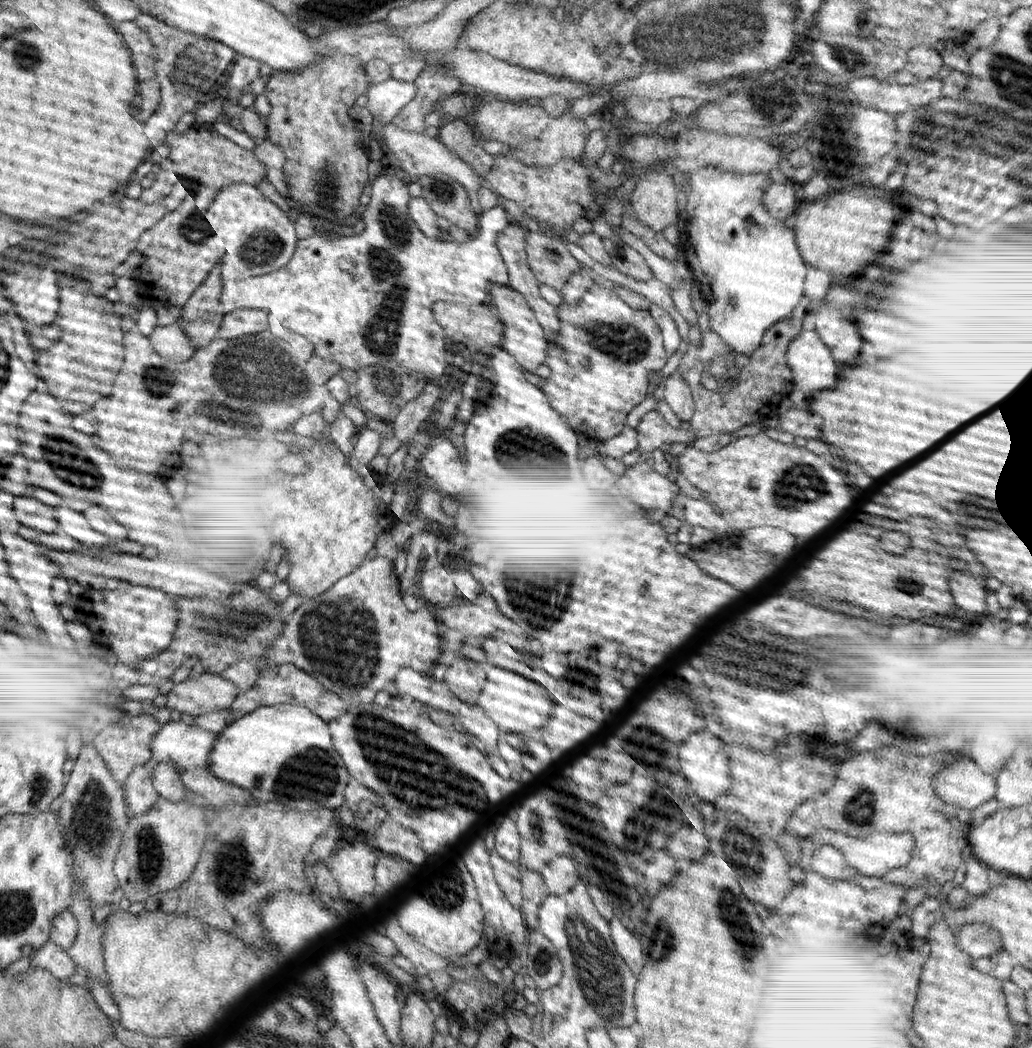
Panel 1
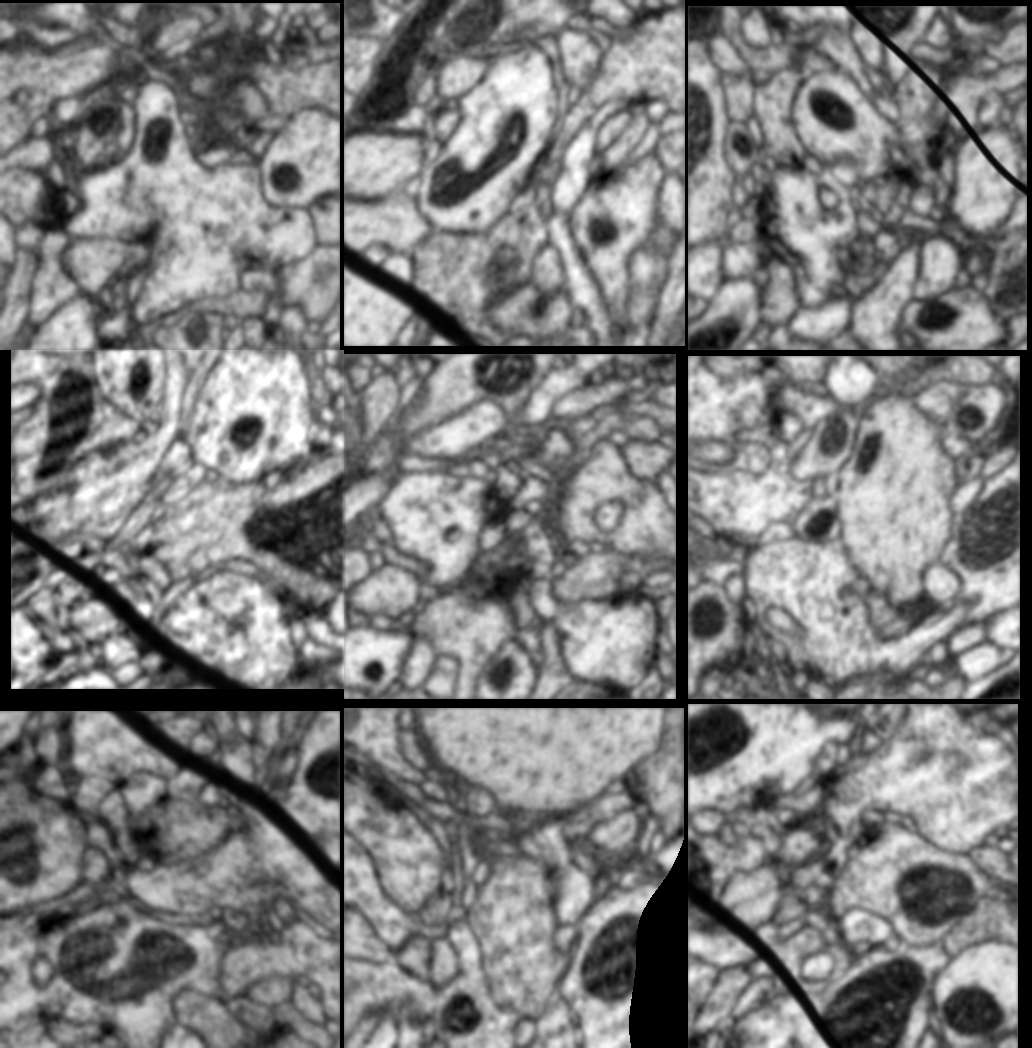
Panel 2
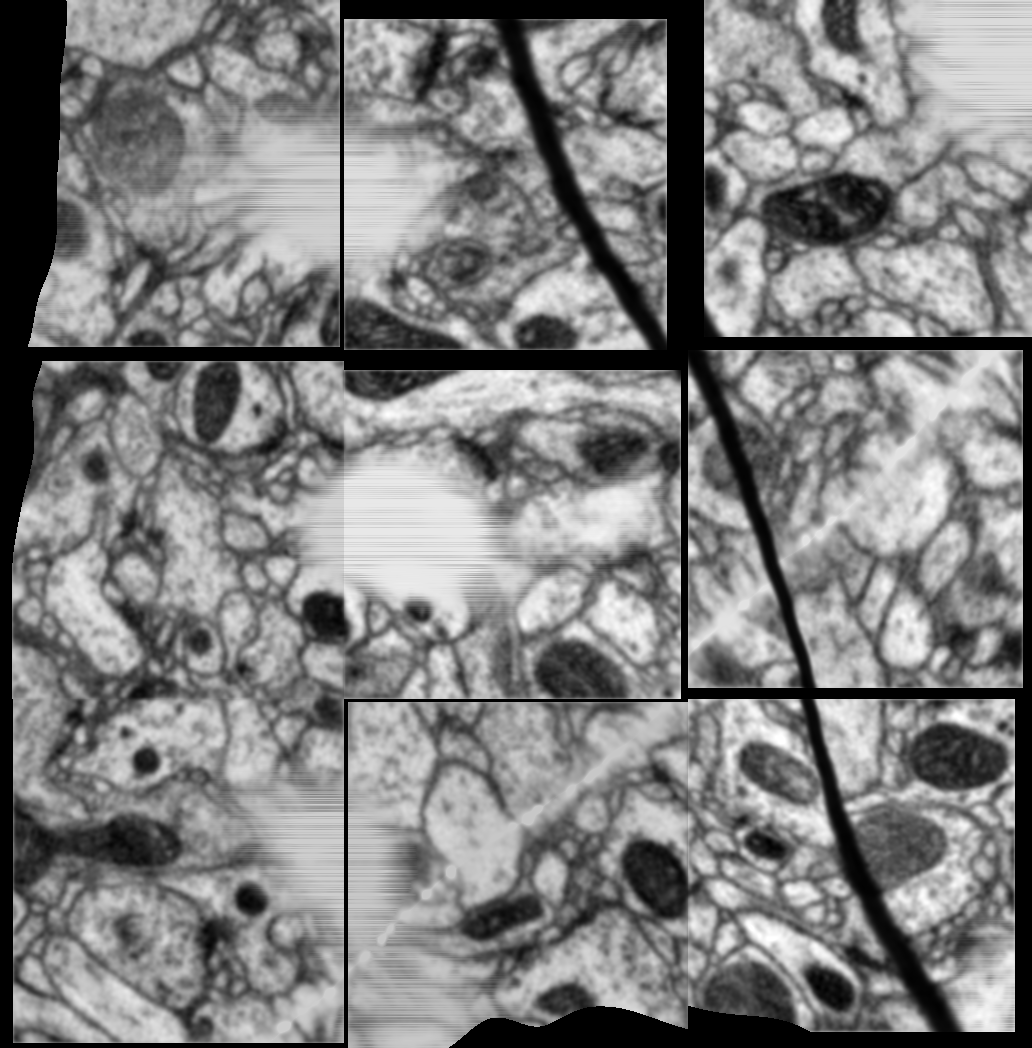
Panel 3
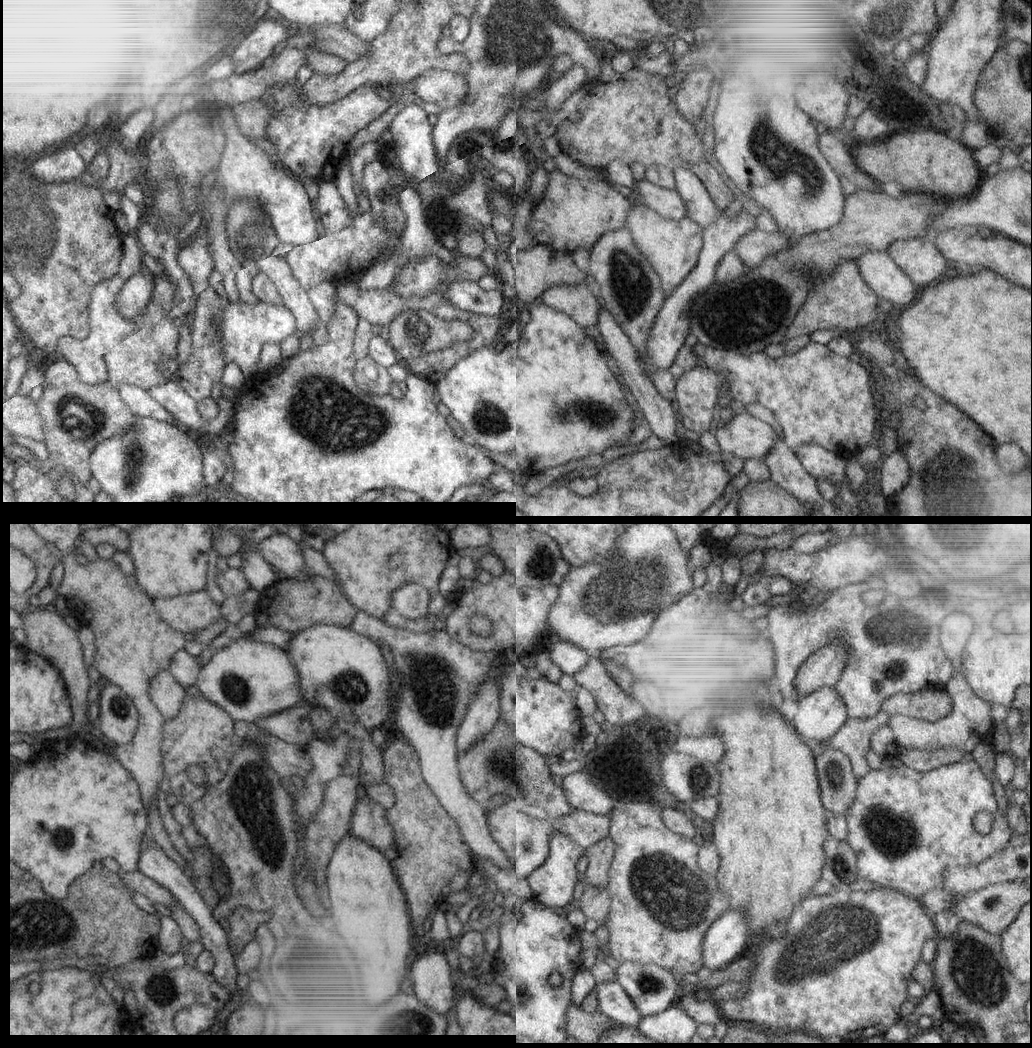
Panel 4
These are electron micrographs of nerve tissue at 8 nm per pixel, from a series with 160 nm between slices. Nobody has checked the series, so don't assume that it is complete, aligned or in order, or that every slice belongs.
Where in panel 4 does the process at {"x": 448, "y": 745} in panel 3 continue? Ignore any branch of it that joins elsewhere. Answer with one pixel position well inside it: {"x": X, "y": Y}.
{"x": 370, "y": 822}

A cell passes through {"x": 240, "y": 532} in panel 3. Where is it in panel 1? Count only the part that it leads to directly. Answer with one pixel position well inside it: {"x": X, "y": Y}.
{"x": 211, "y": 693}

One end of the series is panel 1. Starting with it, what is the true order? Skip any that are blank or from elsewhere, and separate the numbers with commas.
1, 2, 4, 3

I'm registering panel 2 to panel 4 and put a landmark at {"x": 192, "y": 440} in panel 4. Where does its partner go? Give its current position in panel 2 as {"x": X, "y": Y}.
{"x": 401, "y": 404}

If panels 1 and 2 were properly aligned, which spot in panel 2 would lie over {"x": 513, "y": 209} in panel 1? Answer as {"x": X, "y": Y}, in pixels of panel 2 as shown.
{"x": 38, "y": 129}

